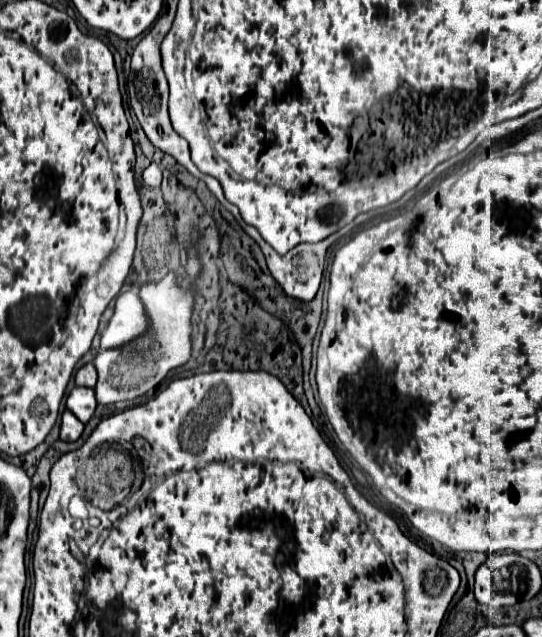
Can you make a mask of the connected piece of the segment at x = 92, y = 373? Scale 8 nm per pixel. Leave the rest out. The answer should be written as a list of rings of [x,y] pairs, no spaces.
[[[85,364],[83,368],[77,370],[75,374],[75,382],[77,386],[87,386],[87,388],[95,388],[97,384],[97,370],[93,364]]]

